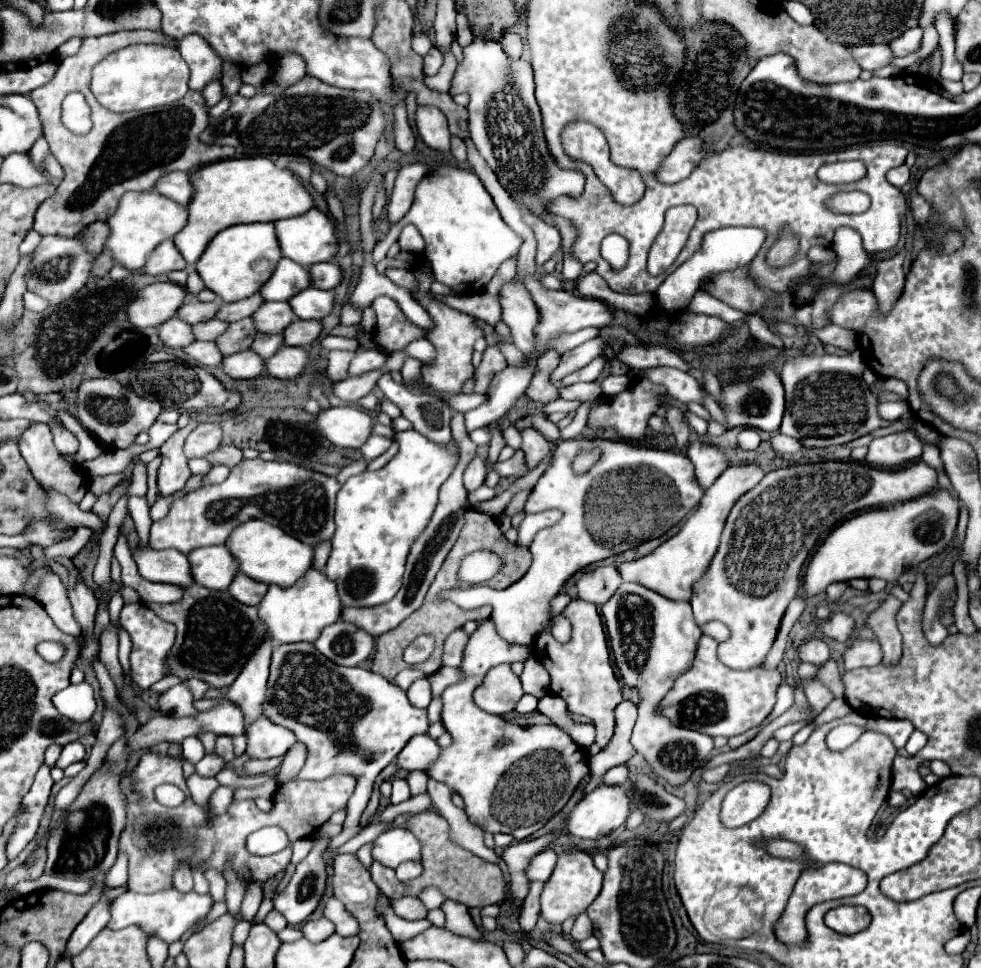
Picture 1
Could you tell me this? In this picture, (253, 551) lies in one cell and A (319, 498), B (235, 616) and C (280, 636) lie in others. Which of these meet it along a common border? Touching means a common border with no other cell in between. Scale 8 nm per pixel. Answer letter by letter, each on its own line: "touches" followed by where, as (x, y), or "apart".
A: touches (271, 524)
B: apart
C: touches (293, 583)

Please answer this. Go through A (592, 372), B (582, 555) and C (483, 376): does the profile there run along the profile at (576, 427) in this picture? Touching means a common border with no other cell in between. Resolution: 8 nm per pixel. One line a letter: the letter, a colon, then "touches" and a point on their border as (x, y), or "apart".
A: apart
B: touches (571, 438)
C: apart

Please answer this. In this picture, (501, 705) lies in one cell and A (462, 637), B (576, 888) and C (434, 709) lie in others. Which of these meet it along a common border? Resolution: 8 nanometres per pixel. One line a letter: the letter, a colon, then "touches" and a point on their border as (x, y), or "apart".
A: apart
B: apart
C: apart

